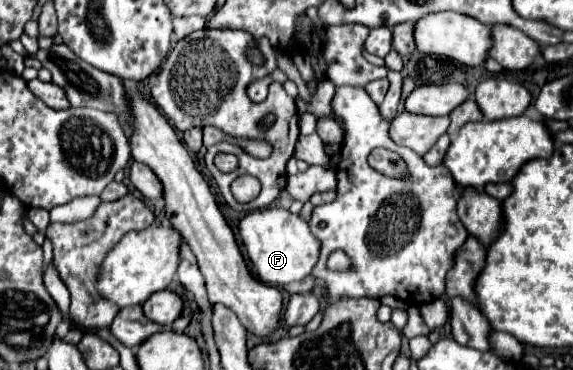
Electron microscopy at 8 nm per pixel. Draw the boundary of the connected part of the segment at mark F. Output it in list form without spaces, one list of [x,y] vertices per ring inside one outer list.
[[[263,208],[249,212],[239,224],[239,236],[259,280],[277,288],[307,278],[319,260],[321,242],[311,234],[309,224],[283,208]]]

